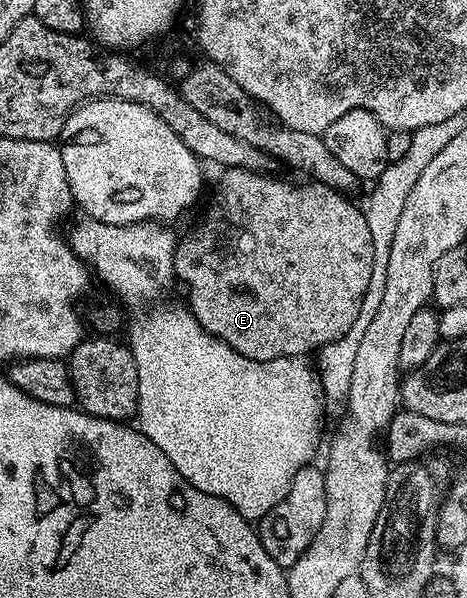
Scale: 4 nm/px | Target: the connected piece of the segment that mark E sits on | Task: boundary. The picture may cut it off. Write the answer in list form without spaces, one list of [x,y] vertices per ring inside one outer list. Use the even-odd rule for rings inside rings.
[[[230,167],[223,172],[220,184],[216,187],[216,196],[204,215],[204,220],[176,244],[174,252],[174,271],[182,282],[188,283],[188,299],[190,310],[197,321],[211,335],[218,337],[226,345],[230,345],[238,353],[250,357],[254,361],[270,361],[279,355],[294,355],[308,357],[319,352],[320,348],[345,337],[350,327],[358,318],[362,301],[369,288],[374,264],[374,243],[370,237],[365,212],[334,188],[311,185],[312,187],[294,187],[290,183],[282,183],[278,179],[267,179],[264,173],[247,171],[241,167]]]

